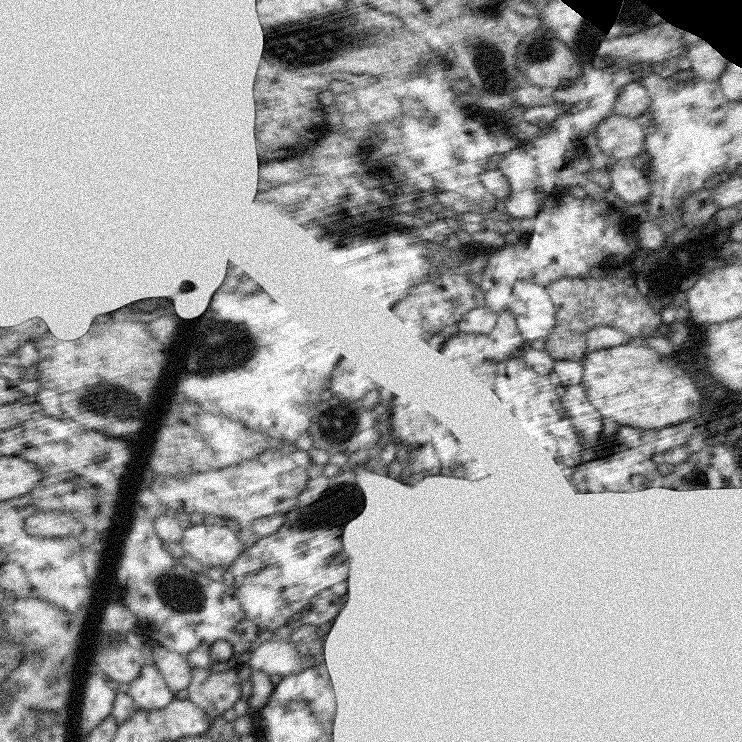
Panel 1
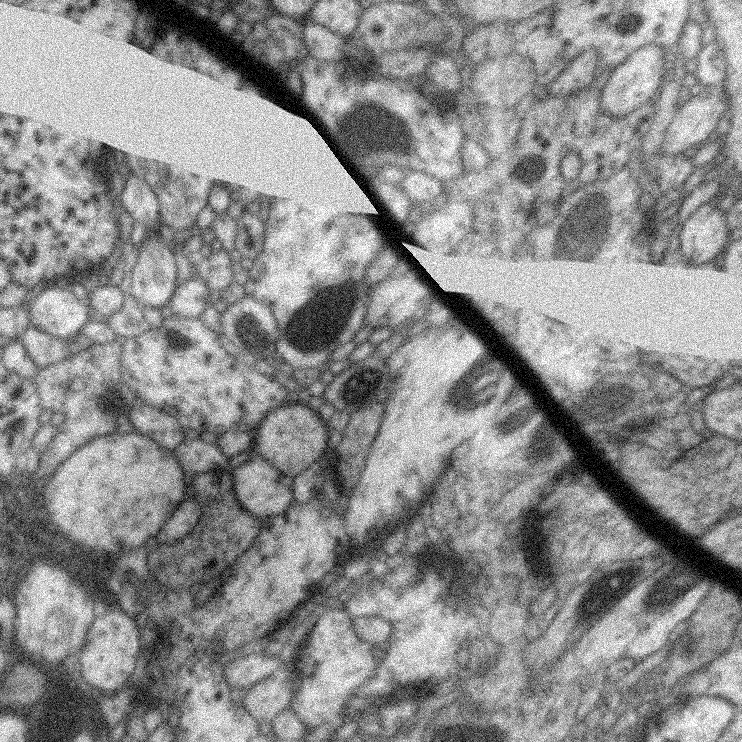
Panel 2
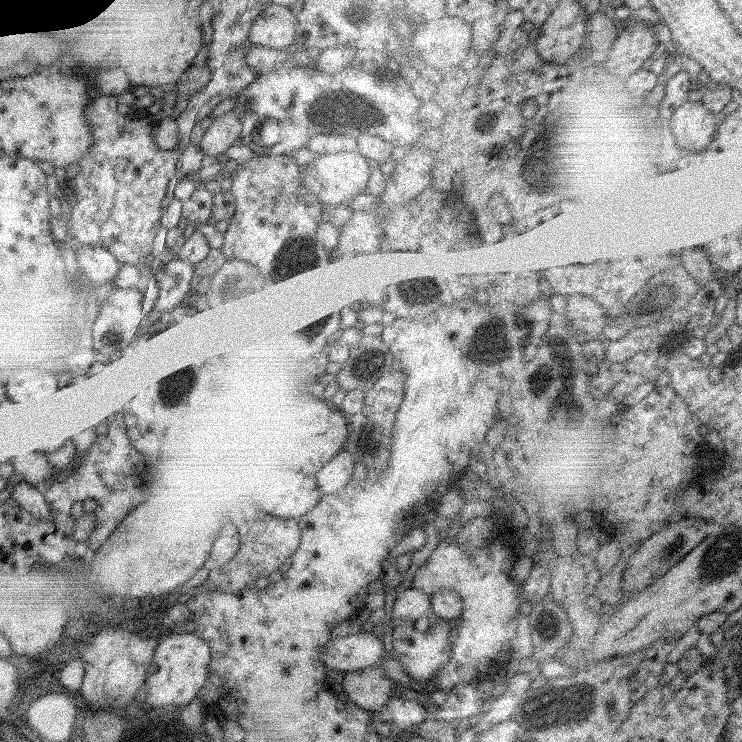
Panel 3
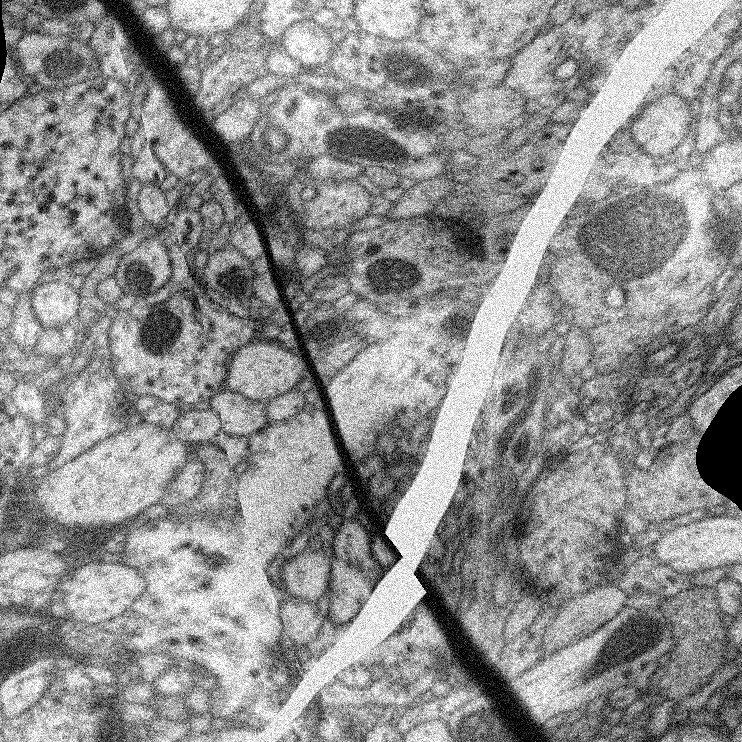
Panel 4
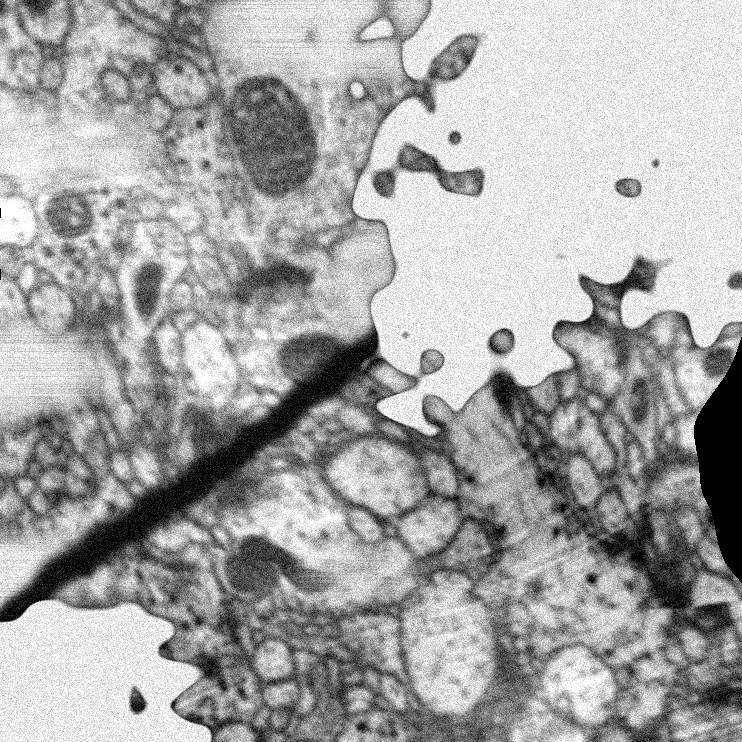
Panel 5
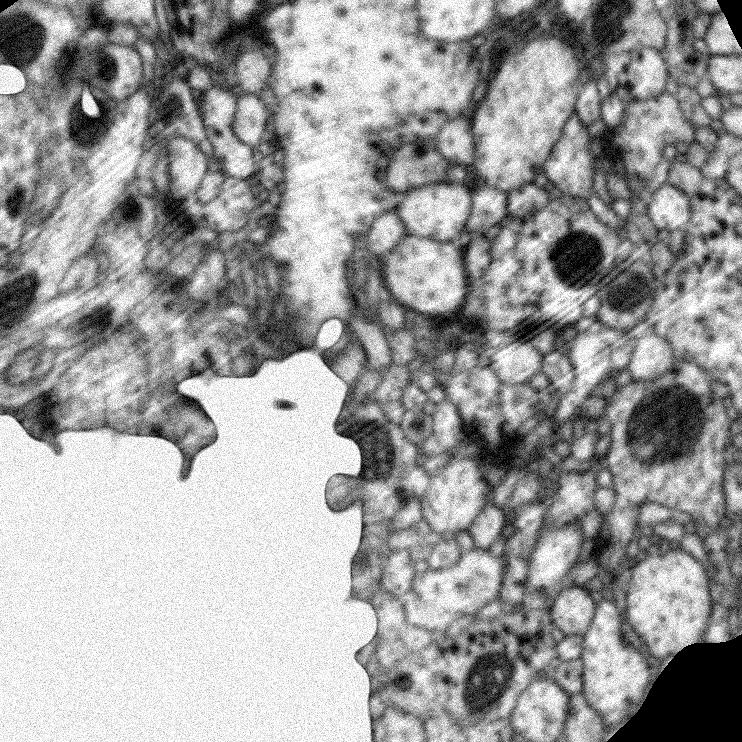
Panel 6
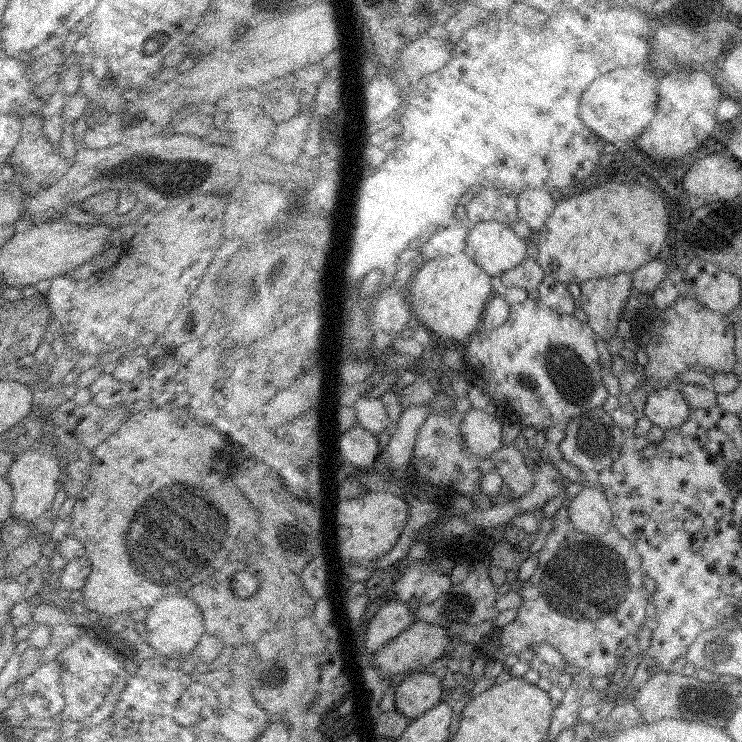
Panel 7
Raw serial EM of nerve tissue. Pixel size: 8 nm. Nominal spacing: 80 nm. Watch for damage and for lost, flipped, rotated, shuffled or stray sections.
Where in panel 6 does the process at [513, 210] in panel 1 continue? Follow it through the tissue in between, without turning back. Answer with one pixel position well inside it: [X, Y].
[217, 105]

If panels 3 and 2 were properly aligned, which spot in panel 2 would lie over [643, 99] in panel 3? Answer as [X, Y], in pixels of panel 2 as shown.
[670, 195]

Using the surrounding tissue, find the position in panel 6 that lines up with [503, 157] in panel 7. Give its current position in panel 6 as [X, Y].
[388, 116]

